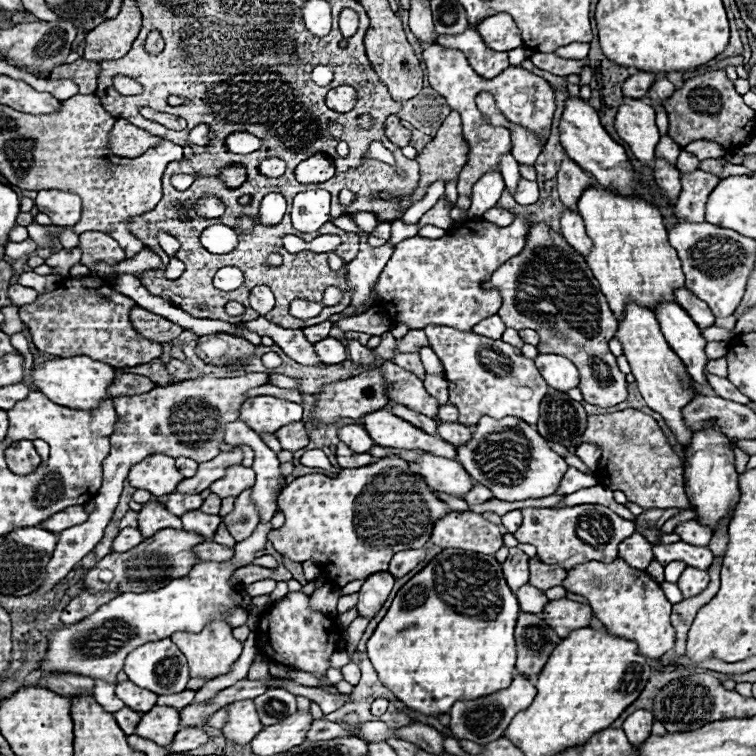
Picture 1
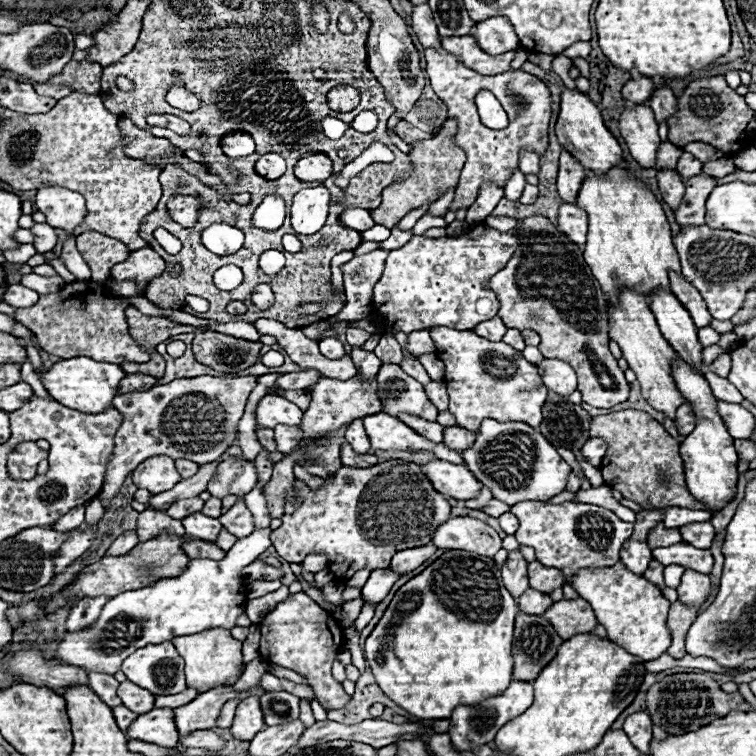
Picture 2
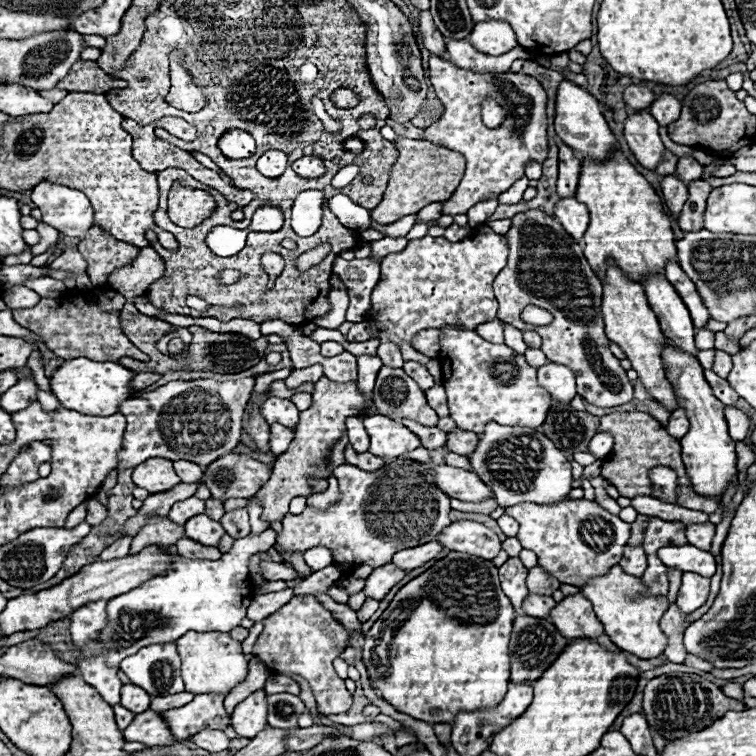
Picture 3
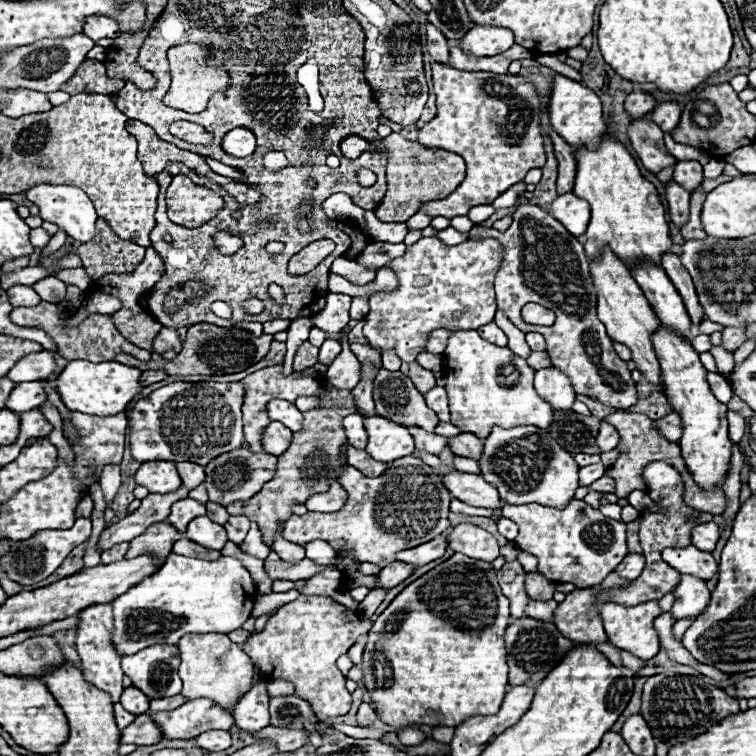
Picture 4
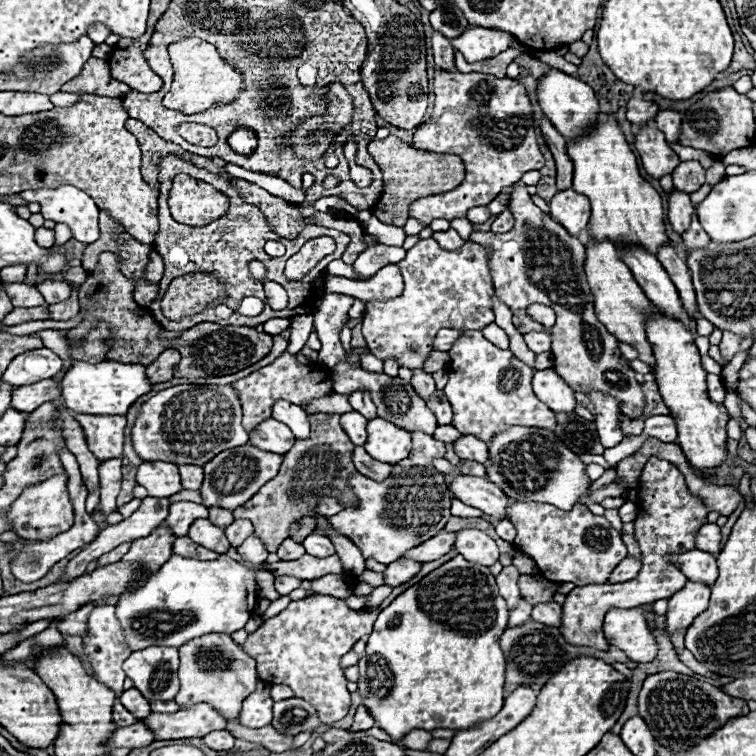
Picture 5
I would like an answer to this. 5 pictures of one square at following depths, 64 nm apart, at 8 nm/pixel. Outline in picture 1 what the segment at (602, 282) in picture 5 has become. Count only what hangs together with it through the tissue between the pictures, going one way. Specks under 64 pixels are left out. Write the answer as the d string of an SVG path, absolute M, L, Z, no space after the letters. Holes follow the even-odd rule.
M626 304L626 316L616 330L616 338L624 346L624 356L630 362L630 368L632 368L632 374L636 376L636 384L638 384L642 398L652 410L656 410L666 420L672 434L676 436L676 442L682 448L686 448L692 442L694 430L688 428L682 408L694 398L694 390L690 384L690 376L686 374L686 368L682 368L682 360L678 360L678 356L674 356L674 352L666 344L658 328L656 314L648 308Z

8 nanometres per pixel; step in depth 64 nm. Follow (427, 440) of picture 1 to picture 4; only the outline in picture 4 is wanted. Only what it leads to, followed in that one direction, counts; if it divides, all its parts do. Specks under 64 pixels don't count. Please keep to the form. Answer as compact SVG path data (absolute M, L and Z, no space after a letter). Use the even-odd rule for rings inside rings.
M370 416L364 420L368 432L366 452L382 462L394 462L398 458L410 456L416 448L414 438L410 436L408 428L396 424L382 416ZM454 456L454 468L460 470L460 472L474 472L474 474L480 474L480 468L478 468L478 462L472 460L472 458L464 458L464 456Z

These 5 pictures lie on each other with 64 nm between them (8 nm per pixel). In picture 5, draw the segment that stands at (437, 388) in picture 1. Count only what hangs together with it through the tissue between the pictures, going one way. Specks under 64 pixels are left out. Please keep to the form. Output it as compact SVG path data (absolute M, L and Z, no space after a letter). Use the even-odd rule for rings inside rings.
M436 390L436 392L426 400L426 404L428 404L428 408L436 414L438 424L450 424L450 420L452 420L452 410L450 410L450 404L448 404L448 400L446 400L446 396L444 396L442 390Z

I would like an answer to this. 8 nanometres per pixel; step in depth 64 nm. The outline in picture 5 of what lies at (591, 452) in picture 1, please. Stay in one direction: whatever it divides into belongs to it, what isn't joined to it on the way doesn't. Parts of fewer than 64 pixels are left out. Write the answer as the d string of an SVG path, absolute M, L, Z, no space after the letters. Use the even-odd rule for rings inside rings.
M588 392L588 398L596 406L596 426L598 426L598 438L604 448L614 448L622 440L622 430L618 428L618 402L612 396L606 396L602 392Z

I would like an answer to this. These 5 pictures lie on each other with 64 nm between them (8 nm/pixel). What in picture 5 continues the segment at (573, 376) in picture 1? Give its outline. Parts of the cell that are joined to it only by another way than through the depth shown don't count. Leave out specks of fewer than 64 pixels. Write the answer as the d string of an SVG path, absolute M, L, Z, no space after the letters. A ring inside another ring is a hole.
M552 368L546 370L536 370L534 380L532 380L536 396L550 406L554 412L574 412L576 400L574 400L574 390L558 376Z

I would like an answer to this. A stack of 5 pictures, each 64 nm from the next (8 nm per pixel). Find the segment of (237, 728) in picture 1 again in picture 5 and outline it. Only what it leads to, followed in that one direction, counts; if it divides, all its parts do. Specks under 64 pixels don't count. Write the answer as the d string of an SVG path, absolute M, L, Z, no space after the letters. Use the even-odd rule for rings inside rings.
M260 680L256 684L256 690L242 702L238 722L248 728L268 726L272 722L272 704L274 700L270 698L270 684Z

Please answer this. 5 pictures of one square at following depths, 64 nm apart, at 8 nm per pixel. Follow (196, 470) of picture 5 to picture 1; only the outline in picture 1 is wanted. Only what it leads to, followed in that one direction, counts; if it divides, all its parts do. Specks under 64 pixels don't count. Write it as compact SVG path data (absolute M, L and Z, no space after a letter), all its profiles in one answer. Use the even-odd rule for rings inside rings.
M180 456L180 458L176 458L176 468L178 468L186 478L190 478L190 476L196 474L196 470L198 470L198 462Z

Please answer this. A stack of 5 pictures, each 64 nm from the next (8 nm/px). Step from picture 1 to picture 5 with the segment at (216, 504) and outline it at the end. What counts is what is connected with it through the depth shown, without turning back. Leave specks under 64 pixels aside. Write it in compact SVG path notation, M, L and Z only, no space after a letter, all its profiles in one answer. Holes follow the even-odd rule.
M210 506L210 516L208 520L220 528L226 528L226 524L230 524L230 520L234 520L232 512L230 510L224 510L224 508L218 508L218 506Z

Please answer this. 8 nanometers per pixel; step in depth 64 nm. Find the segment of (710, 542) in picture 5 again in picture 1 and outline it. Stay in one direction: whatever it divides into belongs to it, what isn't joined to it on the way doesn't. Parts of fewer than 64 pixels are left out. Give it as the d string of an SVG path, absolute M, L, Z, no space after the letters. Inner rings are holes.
M696 520L680 522L676 526L676 534L680 536L682 542L698 544L698 546L708 546L708 542L712 538L712 530L710 528L702 528L702 524L698 524Z

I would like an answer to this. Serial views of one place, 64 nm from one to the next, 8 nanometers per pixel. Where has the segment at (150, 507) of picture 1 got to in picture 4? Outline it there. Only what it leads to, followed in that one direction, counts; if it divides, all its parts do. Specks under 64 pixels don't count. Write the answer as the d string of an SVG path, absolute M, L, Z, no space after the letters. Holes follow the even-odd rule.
M166 522L152 524L150 528L146 528L146 532L142 536L136 536L130 542L126 558L140 556L142 552L150 552L158 558L166 558L172 552L174 542L180 538L182 538L182 532L178 532L174 526L170 526Z

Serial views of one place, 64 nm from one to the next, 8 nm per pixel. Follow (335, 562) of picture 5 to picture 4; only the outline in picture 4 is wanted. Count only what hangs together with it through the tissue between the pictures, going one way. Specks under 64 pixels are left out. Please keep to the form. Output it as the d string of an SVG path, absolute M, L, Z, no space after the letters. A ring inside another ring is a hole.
M306 558L298 564L288 564L284 560L278 560L278 562L264 560L264 572L272 580L306 580L306 576L314 576L314 572L322 572L322 568L328 568L328 566L312 564Z

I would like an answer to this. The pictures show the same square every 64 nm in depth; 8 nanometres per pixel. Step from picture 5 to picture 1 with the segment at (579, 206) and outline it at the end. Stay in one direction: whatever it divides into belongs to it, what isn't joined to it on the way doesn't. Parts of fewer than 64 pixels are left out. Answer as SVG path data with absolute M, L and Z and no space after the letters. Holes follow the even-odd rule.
M564 210L562 214L562 236L566 238L566 242L580 252L584 258L590 254L592 250L592 240L586 236L584 230L584 220L580 214L574 214L570 210Z

